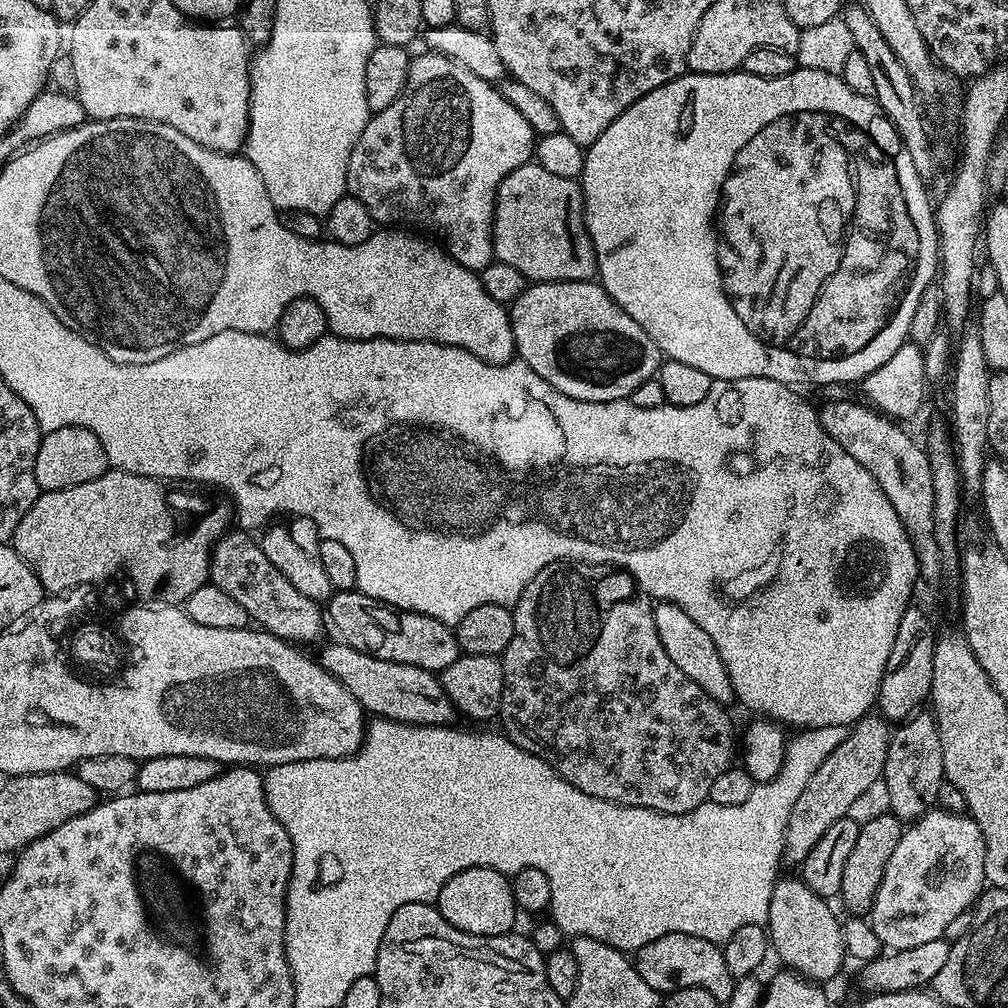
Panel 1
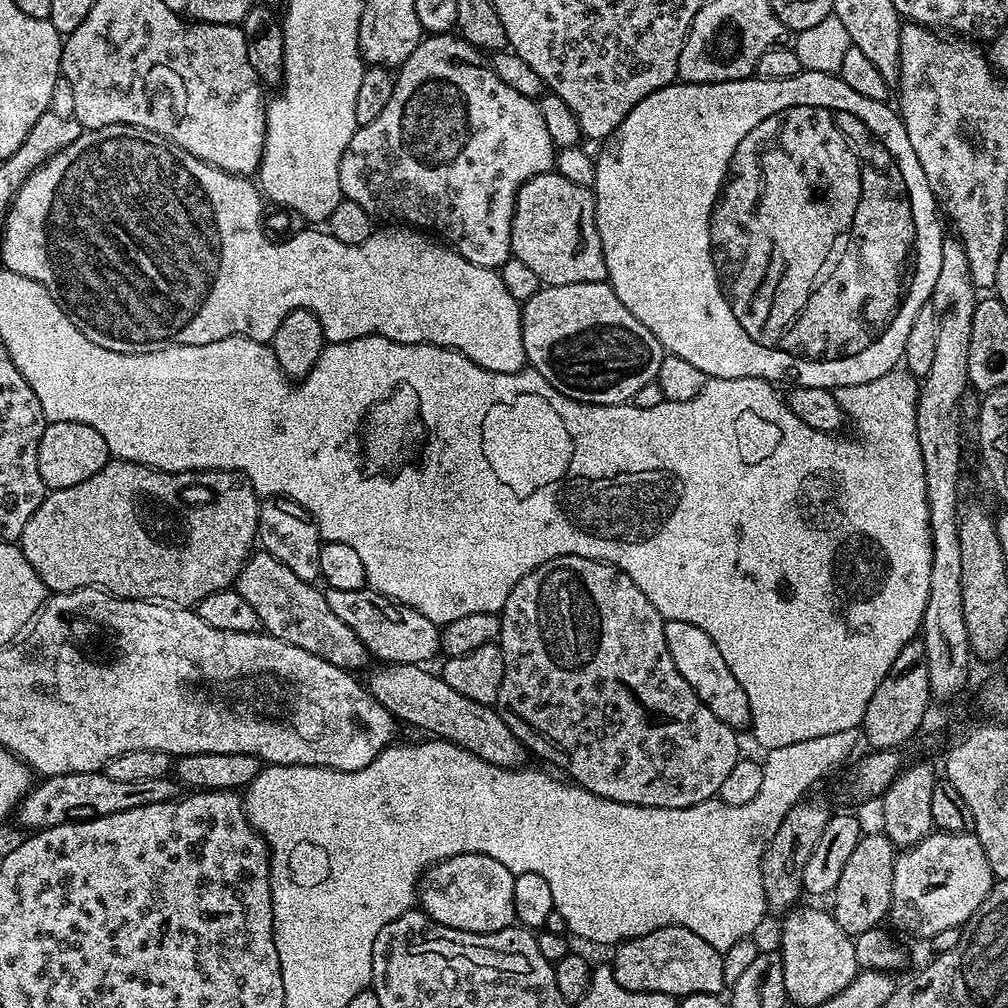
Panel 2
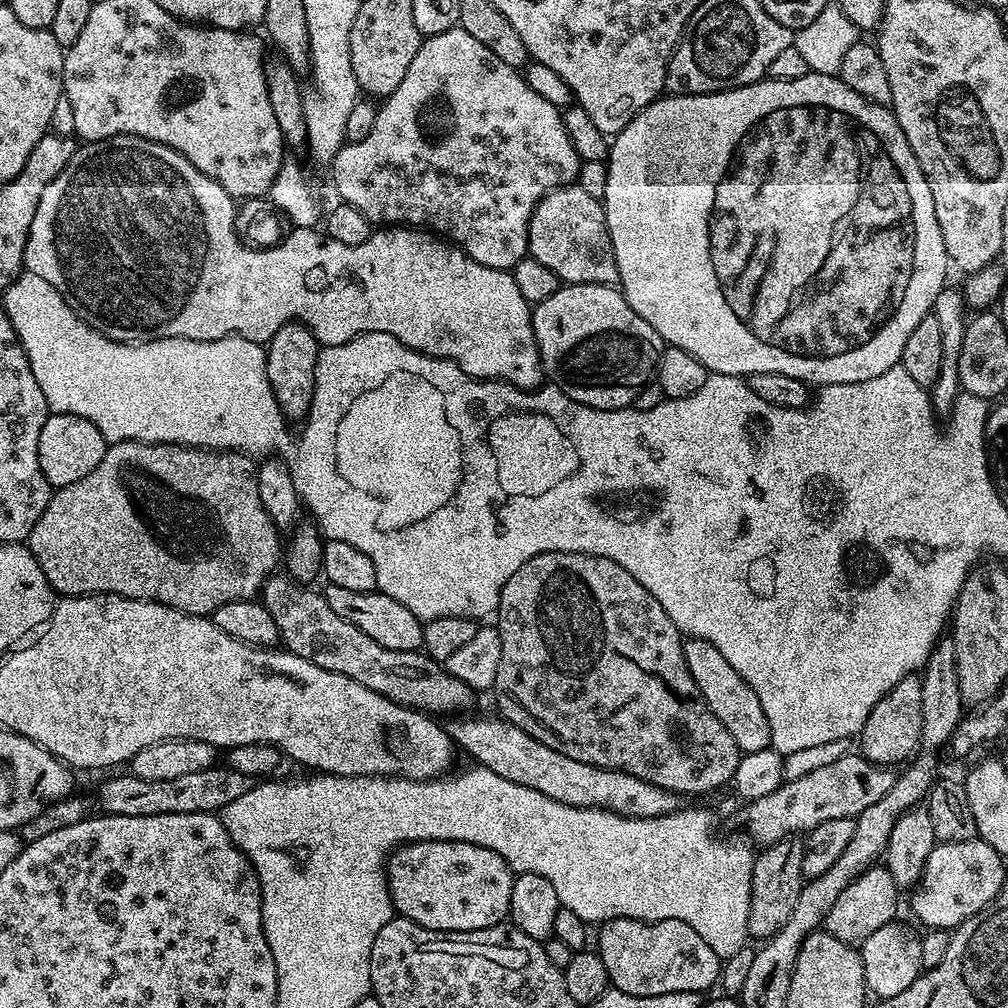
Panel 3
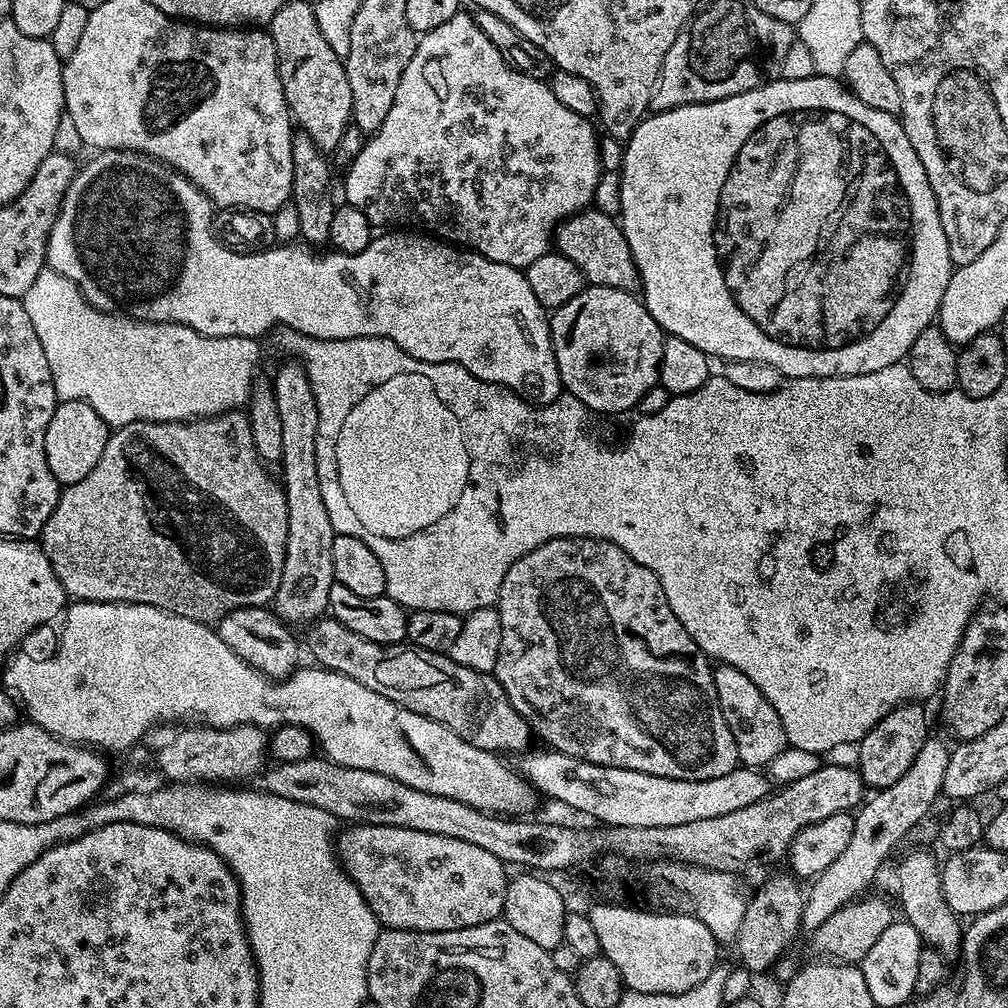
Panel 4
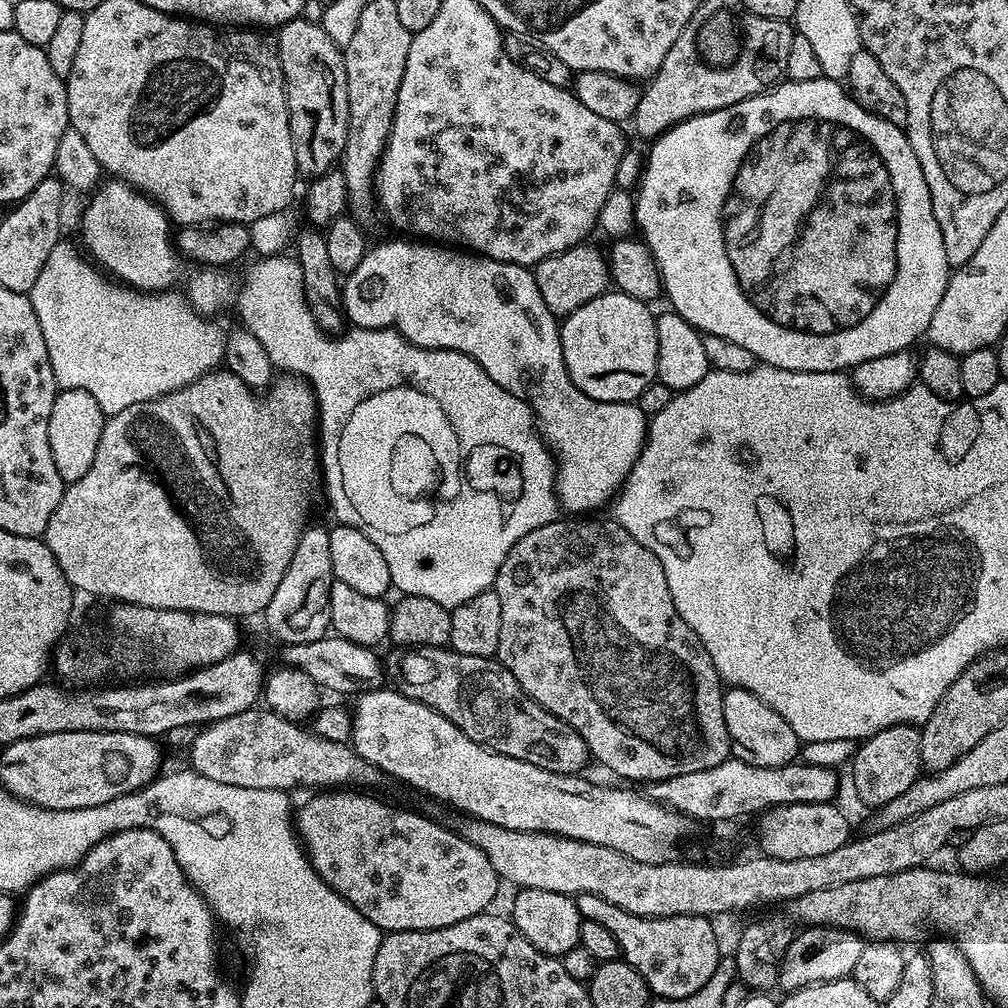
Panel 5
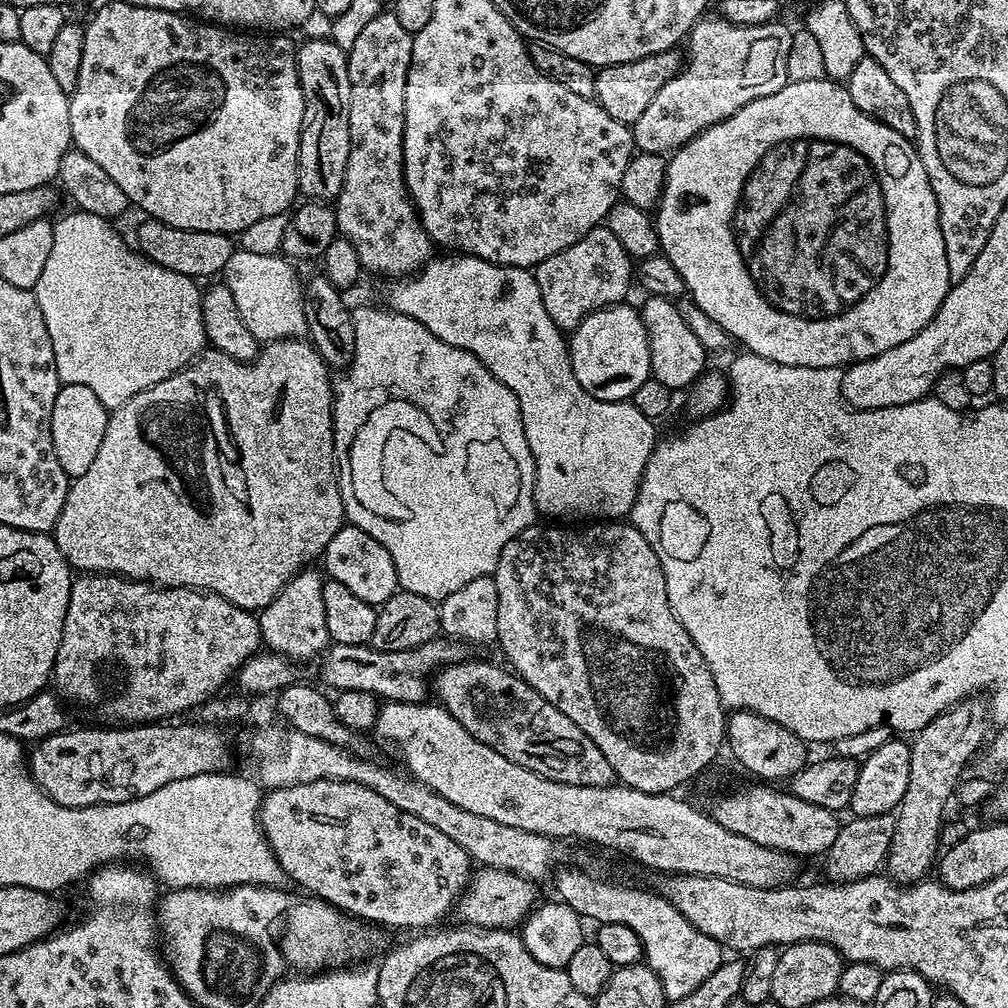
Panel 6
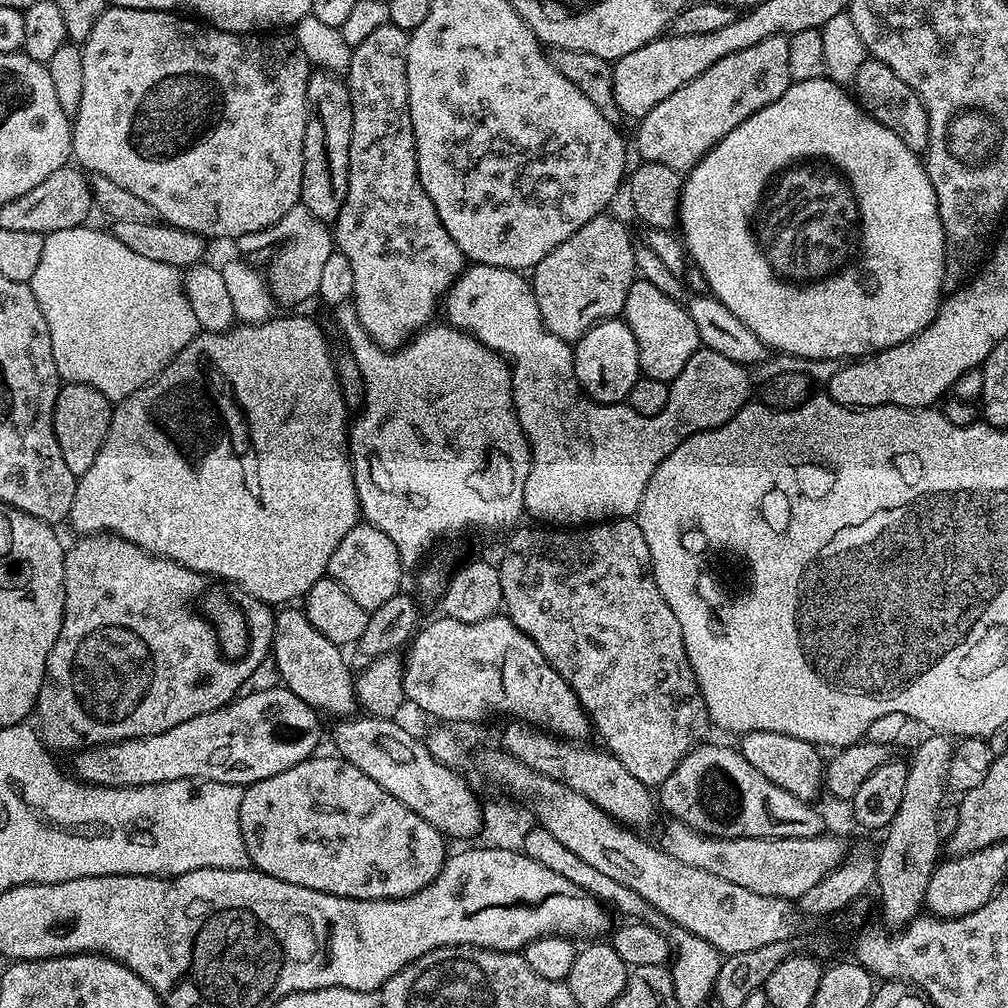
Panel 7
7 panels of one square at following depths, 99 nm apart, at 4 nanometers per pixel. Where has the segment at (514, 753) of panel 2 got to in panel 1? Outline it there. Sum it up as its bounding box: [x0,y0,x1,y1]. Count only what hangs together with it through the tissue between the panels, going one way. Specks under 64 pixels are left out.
[318,644,457,726]

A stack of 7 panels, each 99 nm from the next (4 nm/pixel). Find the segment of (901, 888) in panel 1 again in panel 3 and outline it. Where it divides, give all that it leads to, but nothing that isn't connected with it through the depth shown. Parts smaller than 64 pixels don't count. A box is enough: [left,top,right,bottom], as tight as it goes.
[911,838,1006,930]

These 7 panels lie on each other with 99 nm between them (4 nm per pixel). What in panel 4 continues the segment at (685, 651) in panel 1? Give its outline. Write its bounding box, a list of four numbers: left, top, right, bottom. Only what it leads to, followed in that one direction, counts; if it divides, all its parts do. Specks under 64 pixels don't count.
[713,664,789,769]

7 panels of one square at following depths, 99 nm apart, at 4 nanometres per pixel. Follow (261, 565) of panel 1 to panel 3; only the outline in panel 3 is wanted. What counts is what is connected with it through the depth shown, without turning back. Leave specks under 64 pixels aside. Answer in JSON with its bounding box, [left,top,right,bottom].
[262,574,477,714]

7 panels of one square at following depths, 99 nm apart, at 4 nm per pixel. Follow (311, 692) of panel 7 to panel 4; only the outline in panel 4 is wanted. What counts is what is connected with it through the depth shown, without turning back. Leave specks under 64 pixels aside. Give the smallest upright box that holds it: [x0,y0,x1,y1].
[270,362,338,626]

